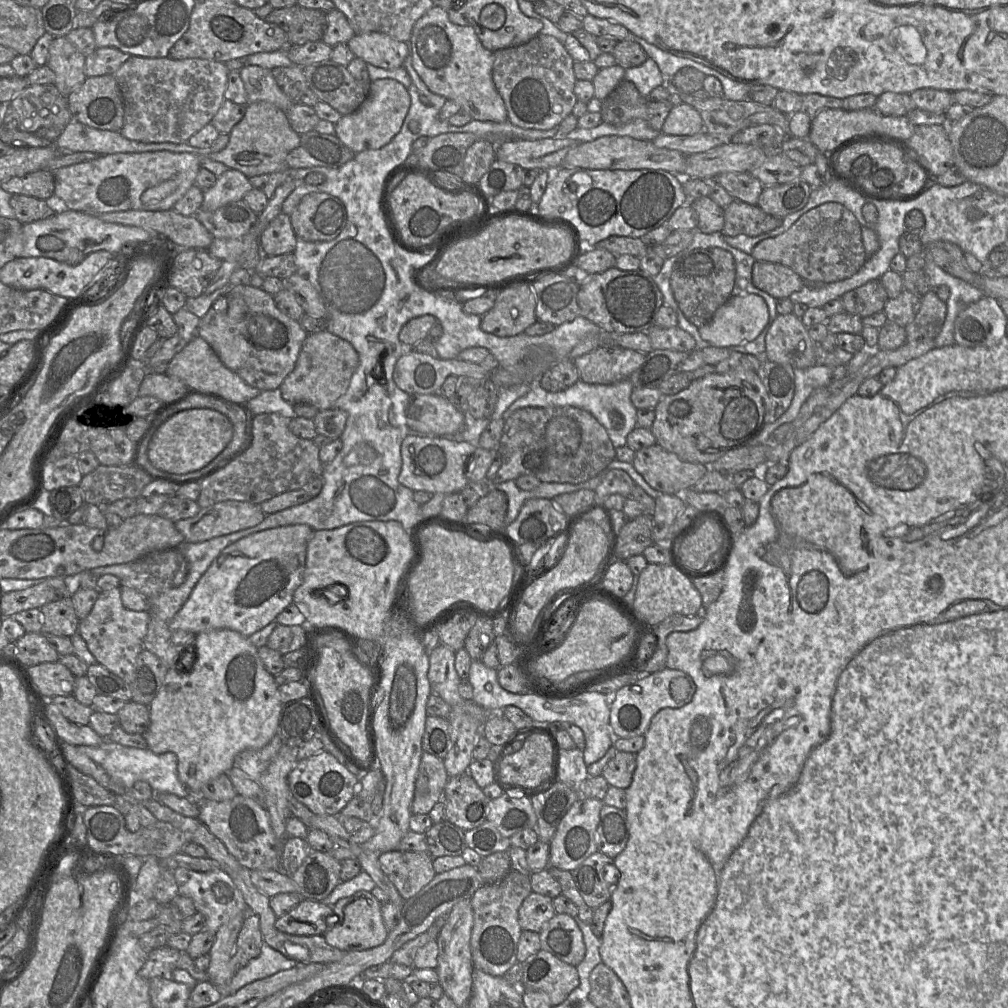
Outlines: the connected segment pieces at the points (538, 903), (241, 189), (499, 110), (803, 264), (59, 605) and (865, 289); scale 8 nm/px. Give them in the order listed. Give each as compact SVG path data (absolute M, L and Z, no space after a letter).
M532 891L523 900L518 911L521 929L540 933L556 914L552 901L552 898Z
M228 168L215 184L203 191L202 210L214 211L230 202L242 200L252 189L248 178L238 170Z
M434 6L415 23L407 43L415 71L432 93L456 101L474 120L507 121L504 101L493 82L494 52L482 45L471 26L452 23L445 9Z
M827 202L803 214L787 231L759 242L751 255L756 261L782 264L805 282L833 283L856 274L867 254L862 241L862 226L855 215L837 202Z
M72 597L52 601L40 608L43 619L43 632L46 635L72 637L80 620L74 610Z
M880 279L846 292L841 297L846 312L863 317L883 311L889 299Z

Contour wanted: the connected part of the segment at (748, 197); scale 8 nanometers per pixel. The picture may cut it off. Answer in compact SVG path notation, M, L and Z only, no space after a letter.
M726 172L713 181L721 185L734 200L757 205L764 185L749 172Z

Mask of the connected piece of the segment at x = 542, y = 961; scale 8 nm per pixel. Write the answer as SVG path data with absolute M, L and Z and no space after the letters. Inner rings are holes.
M541 949L523 963L522 986L543 992L551 1007L561 1004L579 985L577 968Z

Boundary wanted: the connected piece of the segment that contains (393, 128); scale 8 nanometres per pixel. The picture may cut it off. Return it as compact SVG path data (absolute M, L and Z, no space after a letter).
M388 78L371 81L368 95L360 107L335 124L335 136L355 154L379 149L399 132L409 107L409 93L400 82Z

